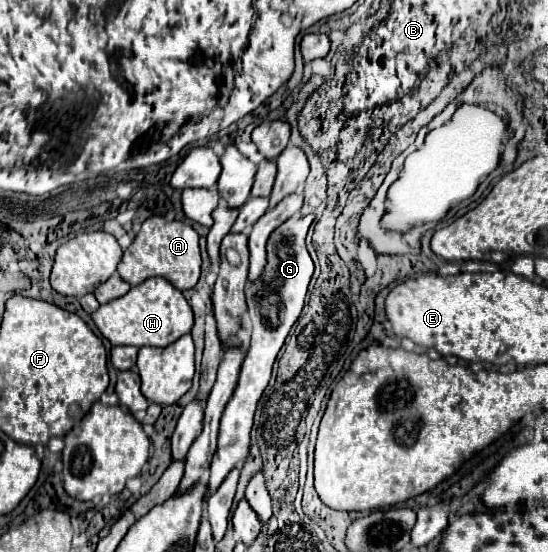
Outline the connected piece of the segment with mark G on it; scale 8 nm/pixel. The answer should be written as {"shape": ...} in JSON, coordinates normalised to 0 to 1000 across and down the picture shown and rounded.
{"shape":[[[571,388],[549,391],[549,395],[535,391],[524,402],[516,402],[516,409],[509,409],[487,438],[487,467],[491,471],[487,471],[487,489],[480,489],[480,504],[473,504],[473,511],[451,511],[451,518],[447,518],[454,576],[462,587],[462,609],[458,609],[451,645],[440,659],[432,703],[429,703],[429,710],[425,710],[422,725],[414,728],[407,754],[403,754],[400,801],[396,801],[396,815],[392,815],[389,837],[385,837],[385,859],[381,859],[381,873],[378,873],[374,906],[381,906],[385,895],[392,895],[392,888],[407,877],[407,870],[414,866],[414,859],[425,848],[432,848],[440,837],[447,837],[454,830],[458,775],[462,775],[462,754],[469,743],[469,728],[491,696],[498,656],[502,656],[531,591],[542,583],[542,576],[549,569],[560,518],[564,518],[564,507],[571,496],[571,471],[557,449],[557,428],[560,428],[560,417],[564,417],[571,395],[575,395]]]}

